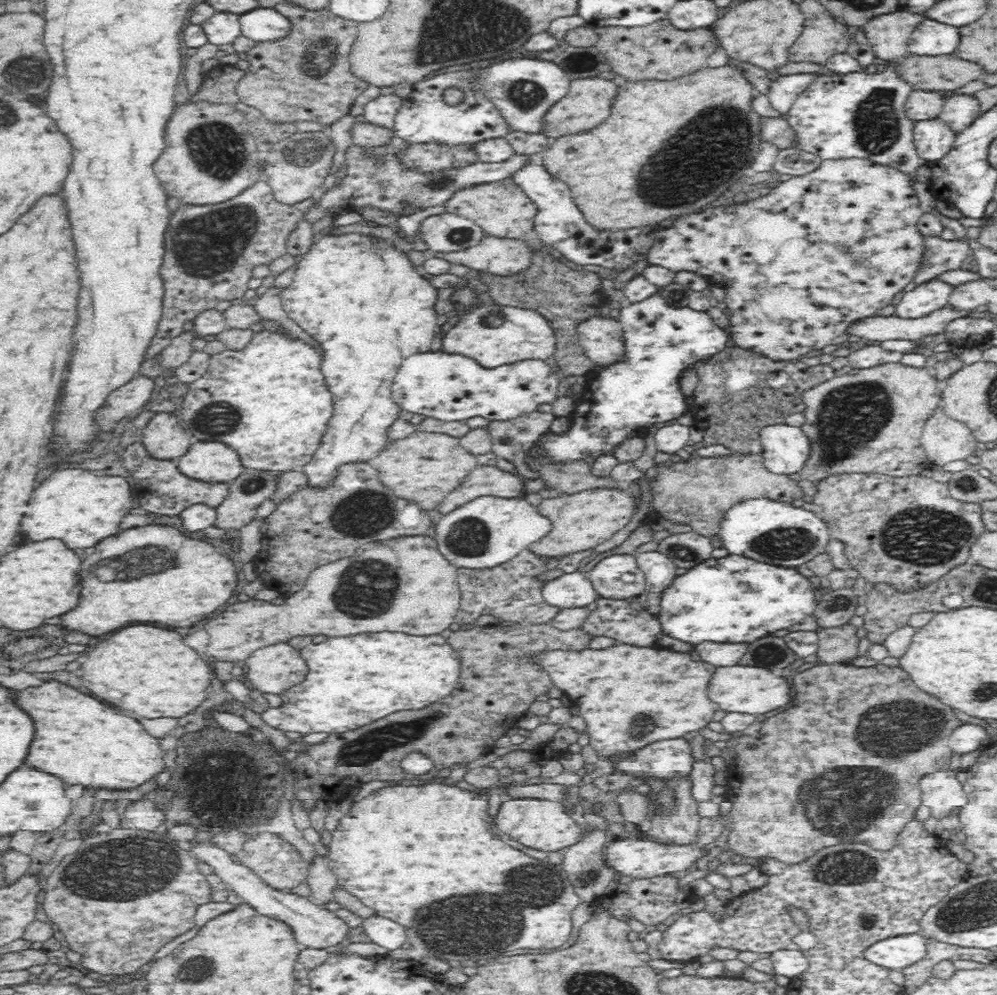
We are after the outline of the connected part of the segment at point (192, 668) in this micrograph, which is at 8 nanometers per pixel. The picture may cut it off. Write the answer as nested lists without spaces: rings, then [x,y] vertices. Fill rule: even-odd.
[[[144,624],[114,632],[94,646],[94,650],[88,654],[88,660],[80,666],[80,676],[84,686],[100,700],[144,718],[180,718],[188,714],[206,700],[206,688],[210,684],[210,668],[200,658],[200,654],[184,644],[180,634]]]

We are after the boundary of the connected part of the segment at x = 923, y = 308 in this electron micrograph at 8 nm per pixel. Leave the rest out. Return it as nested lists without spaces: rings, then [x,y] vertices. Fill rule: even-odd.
[[[932,280],[919,284],[911,291],[904,290],[904,295],[895,305],[895,314],[902,318],[922,318],[948,304],[954,286]]]

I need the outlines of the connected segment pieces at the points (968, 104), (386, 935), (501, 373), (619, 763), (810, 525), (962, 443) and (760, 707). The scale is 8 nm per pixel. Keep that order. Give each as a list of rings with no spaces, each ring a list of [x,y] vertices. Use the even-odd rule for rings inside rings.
[[[952,95],[945,99],[939,119],[956,134],[966,130],[980,116],[978,99],[972,95]]]
[[[379,915],[363,919],[362,927],[364,927],[364,934],[370,937],[372,943],[376,943],[388,951],[402,949],[407,941],[404,927]]]
[[[430,351],[413,354],[401,362],[391,394],[400,410],[441,422],[466,421],[475,416],[504,422],[538,411],[541,404],[552,405],[558,398],[560,376],[550,361],[520,360],[490,369],[464,354]]]
[[[673,738],[653,742],[633,753],[622,755],[615,762],[614,768],[642,779],[648,776],[672,778],[689,774],[694,762],[689,741]]]
[[[764,498],[745,500],[731,506],[727,510],[726,518],[720,524],[718,534],[728,554],[748,556],[748,558],[754,558],[754,560],[760,560],[760,562],[774,566],[783,566],[784,568],[795,568],[813,559],[819,553],[825,553],[824,548],[830,544],[831,540],[829,526],[819,514],[814,514],[792,504],[764,500]]]
[[[941,406],[927,420],[926,426],[923,426],[919,443],[931,467],[943,467],[958,460],[965,461],[978,448],[972,432],[962,422],[950,419]]]
[[[756,666],[718,667],[708,684],[708,697],[717,708],[728,713],[757,715],[782,708],[790,700],[790,681],[781,675],[774,676],[774,672],[776,671]]]

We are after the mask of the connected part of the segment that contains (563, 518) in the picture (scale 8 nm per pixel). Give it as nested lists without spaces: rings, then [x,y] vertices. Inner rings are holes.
[[[588,488],[578,494],[562,494],[558,498],[544,499],[538,512],[552,520],[552,530],[528,550],[547,560],[549,557],[592,551],[626,526],[634,512],[636,500],[632,494],[619,488]]]

